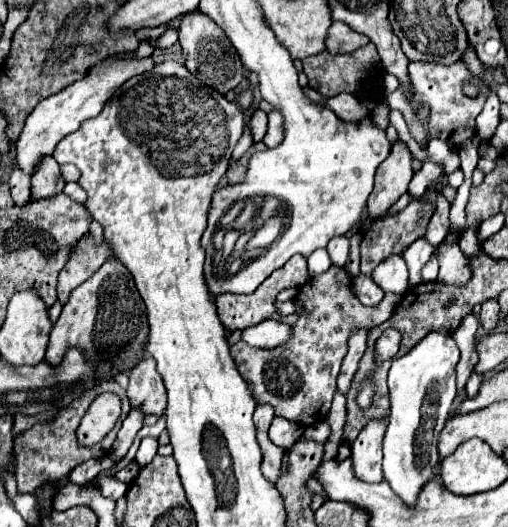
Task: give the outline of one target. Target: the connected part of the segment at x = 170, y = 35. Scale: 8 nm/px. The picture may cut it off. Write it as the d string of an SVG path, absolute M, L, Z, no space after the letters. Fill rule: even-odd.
M168 29L162 36L153 40L148 39L153 47L156 48L169 48L178 41L178 29Z

